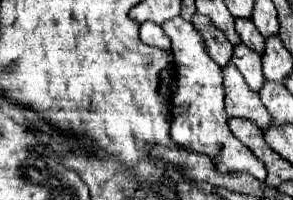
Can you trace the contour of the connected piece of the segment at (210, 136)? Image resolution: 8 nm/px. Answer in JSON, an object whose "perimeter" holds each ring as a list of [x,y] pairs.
{"perimeter":[[[181,16],[171,18],[163,24],[165,34],[171,38],[173,44],[173,60],[177,64],[177,82],[179,88],[173,94],[173,124],[171,124],[171,138],[175,144],[211,156],[213,164],[221,174],[233,172],[249,172],[257,180],[267,178],[265,164],[245,146],[241,140],[233,136],[229,130],[229,116],[225,114],[225,92],[223,92],[223,78],[221,66],[217,66],[211,56],[205,52],[205,44],[201,34],[193,28],[191,22],[183,20]]]}

